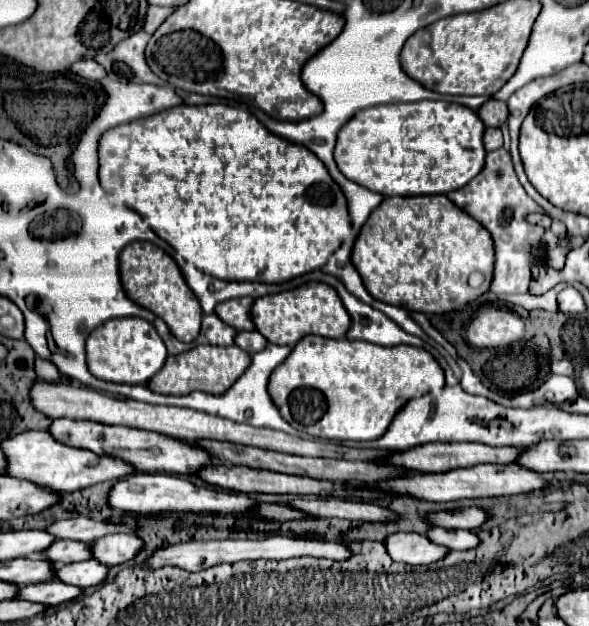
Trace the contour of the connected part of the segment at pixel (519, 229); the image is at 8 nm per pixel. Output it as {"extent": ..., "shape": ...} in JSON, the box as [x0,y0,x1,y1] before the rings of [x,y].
{"extent":[447,149,545,293],"shape":[[[495,149],[487,153],[485,159],[485,167],[479,173],[479,177],[475,177],[473,181],[469,181],[463,189],[451,191],[447,197],[451,197],[451,201],[455,205],[459,205],[463,211],[467,211],[471,217],[475,217],[483,227],[489,229],[489,233],[493,235],[495,241],[495,275],[493,275],[493,283],[491,283],[491,291],[493,293],[525,293],[529,289],[531,283],[531,267],[529,267],[529,255],[543,255],[541,251],[545,251],[545,245],[541,241],[543,231],[535,225],[529,225],[525,221],[525,217],[529,213],[545,213],[523,189],[523,185],[519,183],[515,169],[513,169],[513,161],[507,149]]]}

